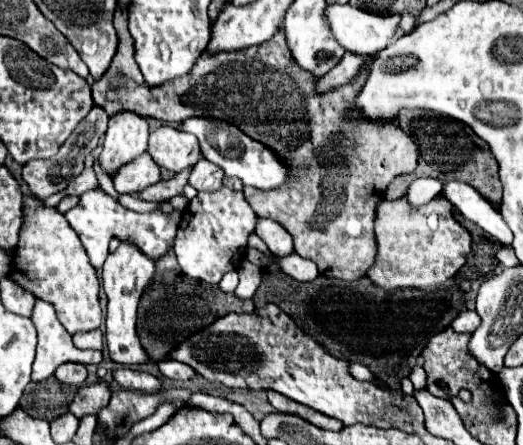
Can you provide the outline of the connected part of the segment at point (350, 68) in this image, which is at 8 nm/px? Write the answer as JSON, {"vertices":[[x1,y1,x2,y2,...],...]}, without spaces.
{"vertices":[[347,52,347,54,343,56,343,60,341,60,329,74,325,74,323,78,319,78,319,82,317,82,317,92,331,92,331,90,335,90,335,88,339,88,339,86,349,84,349,82,357,76,363,60,365,60,365,58]]}

